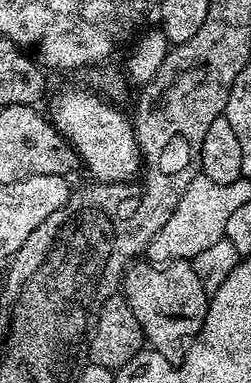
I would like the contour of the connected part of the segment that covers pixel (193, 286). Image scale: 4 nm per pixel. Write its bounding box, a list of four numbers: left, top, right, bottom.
[123,260,211,358]

